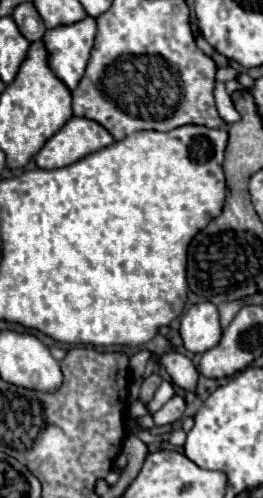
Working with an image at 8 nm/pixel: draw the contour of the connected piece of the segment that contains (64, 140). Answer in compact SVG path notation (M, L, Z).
M72 117L36 155L40 169L58 169L114 143L114 137L96 121Z

